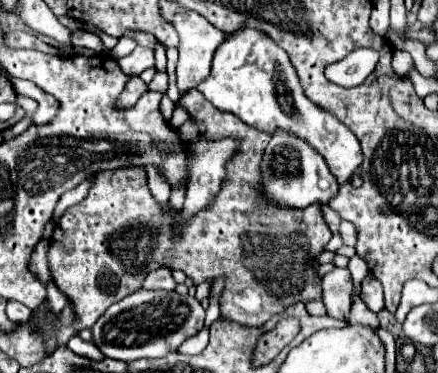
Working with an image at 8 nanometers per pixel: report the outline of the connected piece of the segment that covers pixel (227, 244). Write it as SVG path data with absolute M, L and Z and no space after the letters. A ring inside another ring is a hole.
M192 89L186 95L182 95L180 103L190 111L190 117L200 125L200 129L208 139L238 137L242 141L236 155L226 165L228 173L220 193L202 213L198 213L188 221L188 225L182 229L182 235L178 235L178 243L176 243L170 237L170 225L174 225L180 219L180 215L174 211L170 215L162 213L160 205L154 201L154 197L146 187L146 171L142 167L102 171L94 175L94 183L88 191L88 197L78 205L70 207L56 223L50 251L46 257L50 259L52 281L72 301L76 313L76 323L72 327L64 327L58 323L60 327L58 345L66 345L76 331L82 331L86 327L90 329L112 303L138 291L146 273L162 265L168 265L170 269L182 269L196 285L204 279L212 281L218 275L226 275L228 279L220 299L222 317L228 317L244 327L264 325L270 317L286 311L290 303L308 303L322 299L322 277L318 275L316 267L320 253L324 251L326 243L332 239L332 231L328 229L322 215L322 205L314 203L306 209L270 207L270 203L266 203L266 199L258 195L258 181L262 175L260 161L266 143L270 143L272 135L266 135L264 131L254 131L254 127L242 123L242 119L238 119L234 113L216 109L198 89Z

